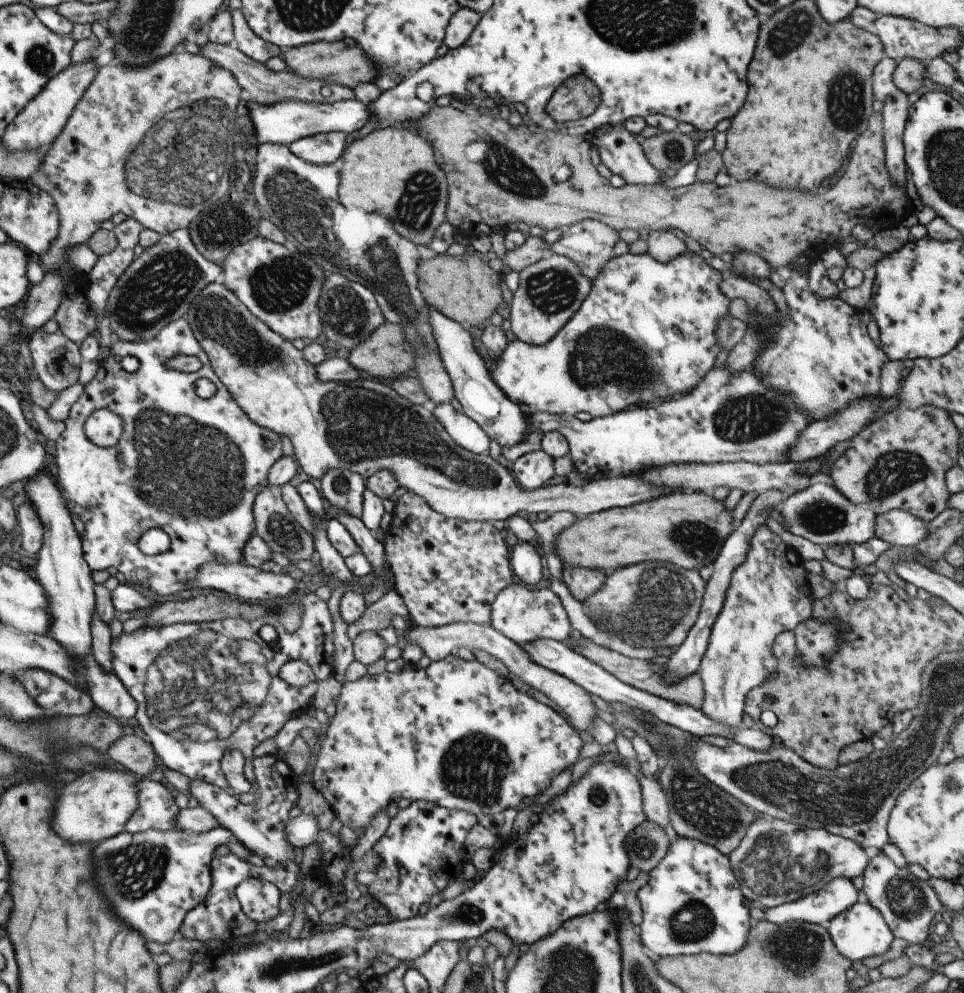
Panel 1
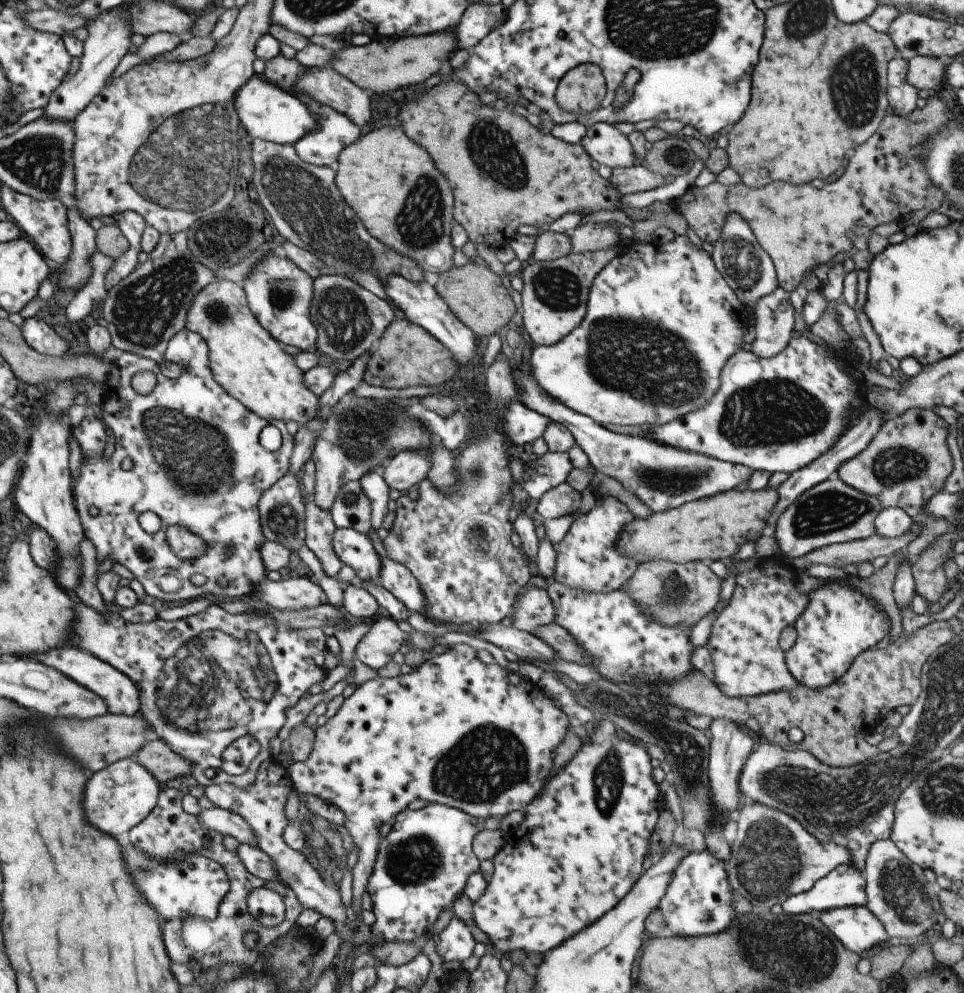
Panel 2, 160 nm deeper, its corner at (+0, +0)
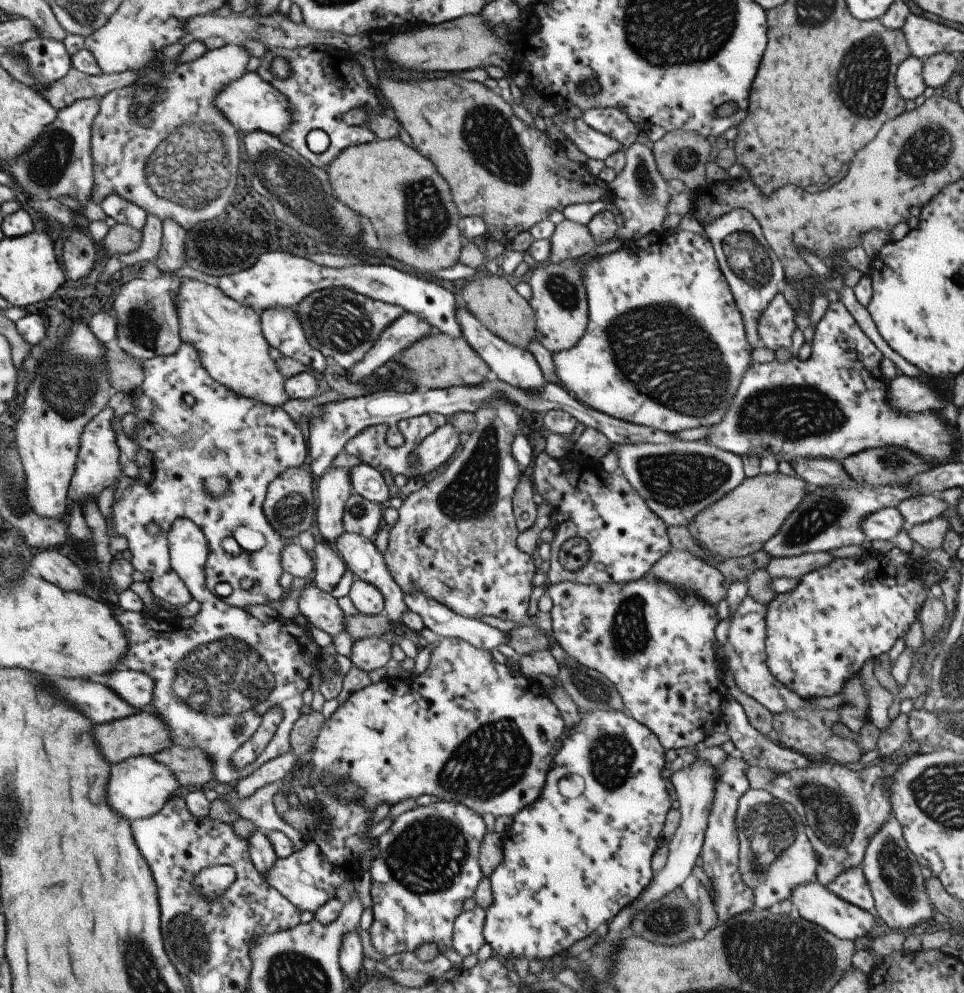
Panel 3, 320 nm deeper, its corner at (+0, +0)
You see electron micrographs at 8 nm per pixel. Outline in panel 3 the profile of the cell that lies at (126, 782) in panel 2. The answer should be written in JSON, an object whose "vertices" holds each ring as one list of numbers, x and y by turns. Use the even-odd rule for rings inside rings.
{"vertices":[[152,755,129,757,111,766,107,784,107,802,117,814,123,814,123,818,127,818,129,822,137,821,159,812,163,803,173,798,171,794,179,786,172,772,156,761]]}

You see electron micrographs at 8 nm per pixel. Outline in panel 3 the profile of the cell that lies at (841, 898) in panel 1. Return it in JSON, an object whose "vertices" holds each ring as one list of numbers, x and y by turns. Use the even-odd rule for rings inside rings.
{"vertices":[[860,866,848,868,824,887,845,902,873,913,874,900]]}

